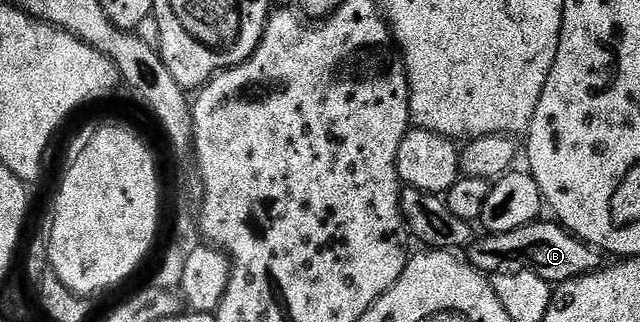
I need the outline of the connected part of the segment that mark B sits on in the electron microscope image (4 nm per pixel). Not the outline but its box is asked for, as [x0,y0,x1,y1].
[464,220,604,287]

